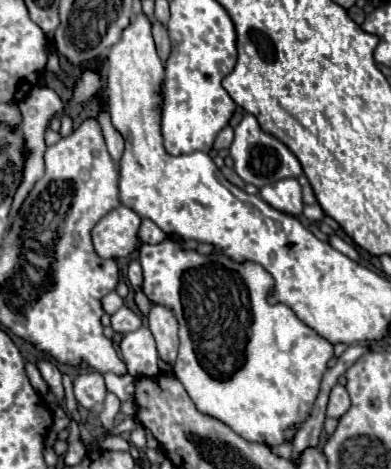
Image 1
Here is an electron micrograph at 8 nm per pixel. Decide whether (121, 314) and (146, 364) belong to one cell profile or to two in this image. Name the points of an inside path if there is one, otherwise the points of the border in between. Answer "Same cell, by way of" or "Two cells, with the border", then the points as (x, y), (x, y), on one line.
Two cells, with the border (123, 336), (126, 333), (130, 333), (130, 331), (136, 331), (136, 329), (139, 329), (143, 325)

